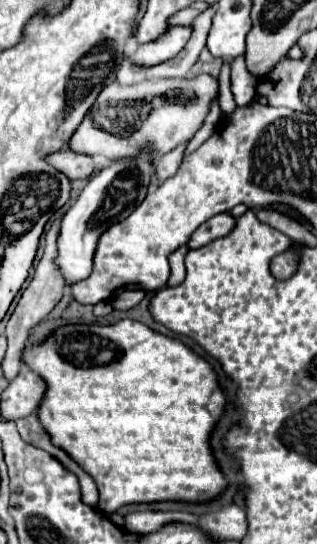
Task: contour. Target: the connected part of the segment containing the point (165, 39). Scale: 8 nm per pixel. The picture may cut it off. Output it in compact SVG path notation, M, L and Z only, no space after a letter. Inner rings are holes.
M171 27L151 43L139 45L135 53L125 55L137 67L153 67L173 59L189 41L191 27Z

